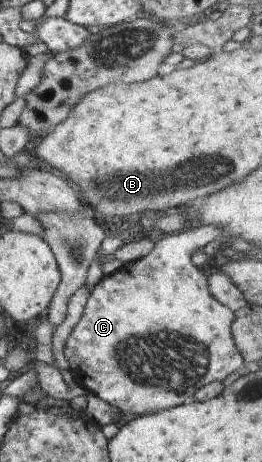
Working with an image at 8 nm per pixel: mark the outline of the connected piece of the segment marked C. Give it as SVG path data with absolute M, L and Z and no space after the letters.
M203 224L187 231L167 233L155 241L151 251L143 257L122 264L92 287L84 311L63 346L64 358L81 391L92 392L121 413L140 416L186 403L197 387L211 381L223 381L239 367L246 367L230 334L234 313L210 294L207 275L190 260L192 253L223 233L219 224Z

